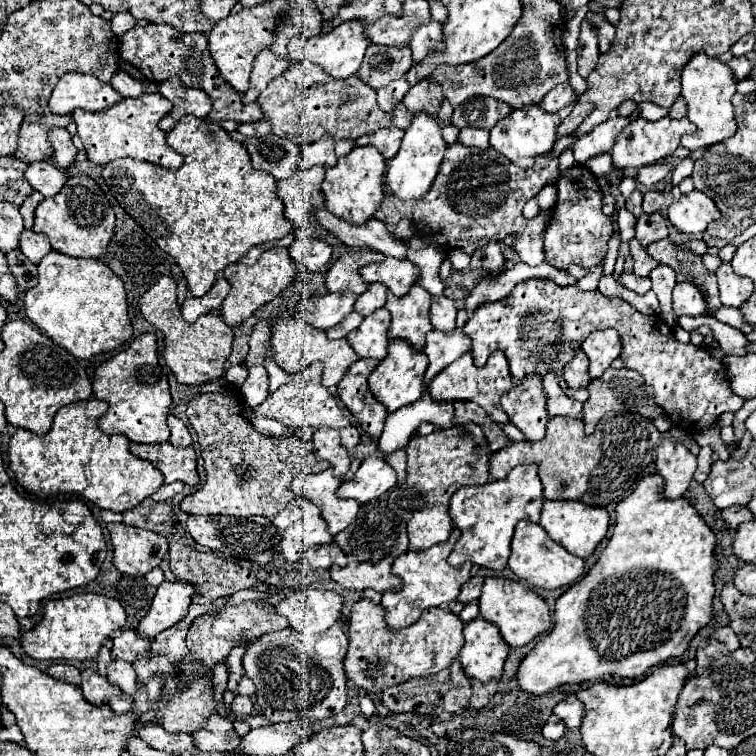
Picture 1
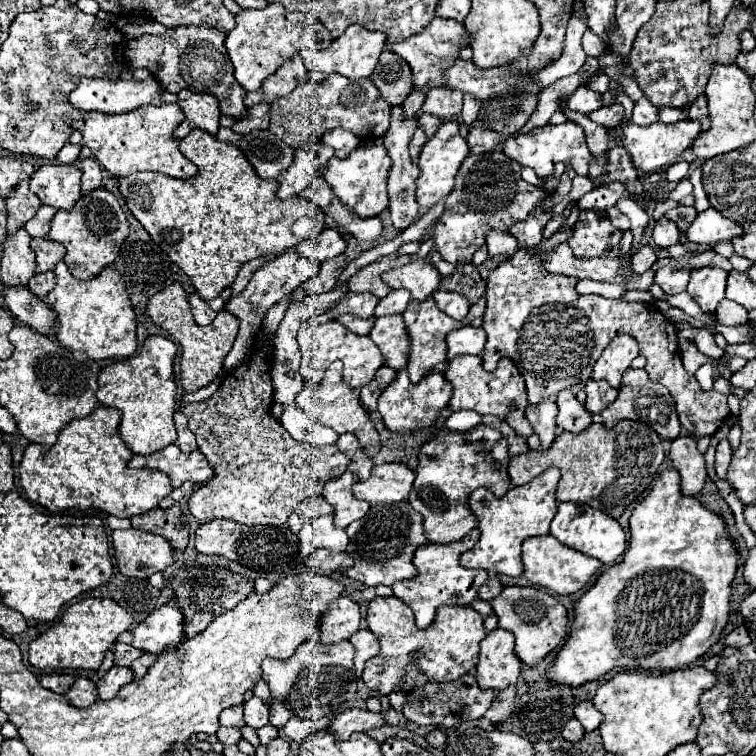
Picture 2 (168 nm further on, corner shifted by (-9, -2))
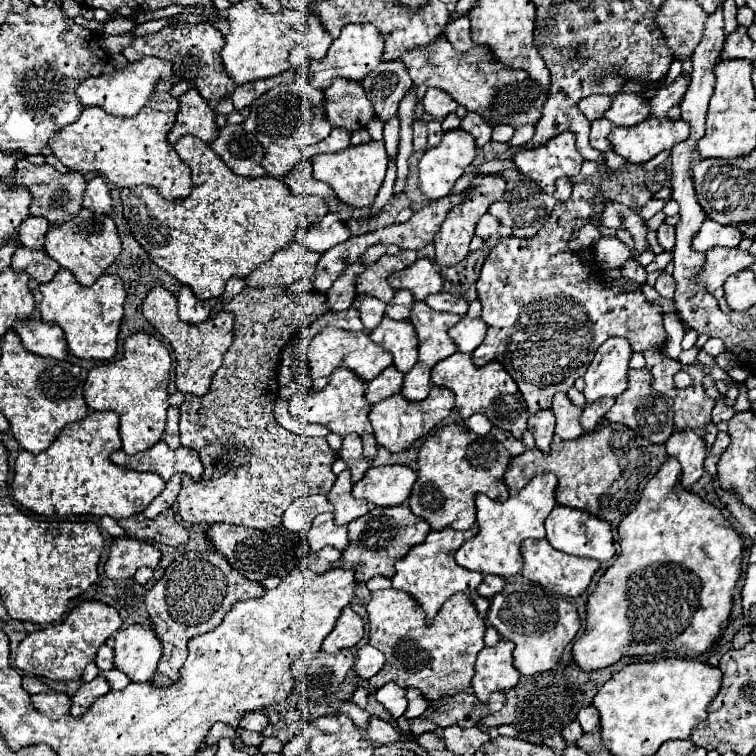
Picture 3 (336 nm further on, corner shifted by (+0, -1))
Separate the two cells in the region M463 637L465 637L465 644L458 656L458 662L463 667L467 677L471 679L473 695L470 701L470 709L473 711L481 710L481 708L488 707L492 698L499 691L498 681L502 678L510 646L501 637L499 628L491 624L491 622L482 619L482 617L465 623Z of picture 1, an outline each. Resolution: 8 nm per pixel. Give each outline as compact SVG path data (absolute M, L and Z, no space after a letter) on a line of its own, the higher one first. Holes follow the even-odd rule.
M478 617L465 623L463 637L465 644L458 656L458 662L467 677L481 683L500 681L510 646L501 637L499 628Z
M471 679L472 700L470 701L470 709L473 711L486 708L492 701L492 698L498 693L498 680L491 680L488 683L481 683L475 679Z

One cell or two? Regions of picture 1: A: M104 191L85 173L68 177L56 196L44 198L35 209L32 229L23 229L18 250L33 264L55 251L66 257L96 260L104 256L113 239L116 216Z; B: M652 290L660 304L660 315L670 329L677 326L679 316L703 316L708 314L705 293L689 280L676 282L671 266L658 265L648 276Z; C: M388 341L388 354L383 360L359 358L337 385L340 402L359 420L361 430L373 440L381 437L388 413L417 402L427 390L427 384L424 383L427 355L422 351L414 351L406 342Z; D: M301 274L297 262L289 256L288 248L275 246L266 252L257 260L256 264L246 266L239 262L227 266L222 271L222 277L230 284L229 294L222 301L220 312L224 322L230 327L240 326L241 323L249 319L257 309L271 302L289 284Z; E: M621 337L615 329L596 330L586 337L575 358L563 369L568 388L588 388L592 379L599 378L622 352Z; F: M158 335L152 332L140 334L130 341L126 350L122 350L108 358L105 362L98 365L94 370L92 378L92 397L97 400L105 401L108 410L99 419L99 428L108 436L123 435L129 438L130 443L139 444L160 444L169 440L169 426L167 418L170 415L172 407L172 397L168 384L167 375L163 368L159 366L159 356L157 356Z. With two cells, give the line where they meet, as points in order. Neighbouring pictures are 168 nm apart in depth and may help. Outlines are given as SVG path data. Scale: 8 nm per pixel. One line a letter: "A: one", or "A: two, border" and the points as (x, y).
A: two, border (31, 229), (43, 233), (48, 238), (52, 250)
B: two, border (676, 282), (671, 292), (671, 298), (672, 310), (678, 316)
C: two, border (380, 361), (368, 375), (368, 389), (388, 412)
D: one
E: two, border (580, 348), (588, 359), (587, 370), (592, 378)
F: one

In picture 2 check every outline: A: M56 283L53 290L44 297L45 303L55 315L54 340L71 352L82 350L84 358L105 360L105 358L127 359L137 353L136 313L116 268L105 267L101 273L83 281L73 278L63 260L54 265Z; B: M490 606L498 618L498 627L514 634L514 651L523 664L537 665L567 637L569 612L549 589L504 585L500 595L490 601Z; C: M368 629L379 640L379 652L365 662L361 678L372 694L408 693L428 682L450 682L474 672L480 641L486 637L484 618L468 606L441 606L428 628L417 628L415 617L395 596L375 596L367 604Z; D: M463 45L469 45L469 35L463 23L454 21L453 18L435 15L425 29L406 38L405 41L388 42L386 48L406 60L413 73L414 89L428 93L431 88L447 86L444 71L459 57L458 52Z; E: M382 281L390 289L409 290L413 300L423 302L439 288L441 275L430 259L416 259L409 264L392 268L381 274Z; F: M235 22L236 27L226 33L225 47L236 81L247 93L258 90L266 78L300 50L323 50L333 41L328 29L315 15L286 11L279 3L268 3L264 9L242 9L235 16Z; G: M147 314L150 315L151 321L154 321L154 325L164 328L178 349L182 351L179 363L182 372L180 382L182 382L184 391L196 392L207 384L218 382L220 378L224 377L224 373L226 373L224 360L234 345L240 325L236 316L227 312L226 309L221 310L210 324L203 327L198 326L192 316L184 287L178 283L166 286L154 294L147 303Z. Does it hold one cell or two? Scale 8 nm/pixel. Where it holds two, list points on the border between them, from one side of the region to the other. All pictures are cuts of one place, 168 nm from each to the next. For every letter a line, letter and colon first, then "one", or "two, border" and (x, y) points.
A: one
B: one
C: one
D: one
E: one
F: one
G: one

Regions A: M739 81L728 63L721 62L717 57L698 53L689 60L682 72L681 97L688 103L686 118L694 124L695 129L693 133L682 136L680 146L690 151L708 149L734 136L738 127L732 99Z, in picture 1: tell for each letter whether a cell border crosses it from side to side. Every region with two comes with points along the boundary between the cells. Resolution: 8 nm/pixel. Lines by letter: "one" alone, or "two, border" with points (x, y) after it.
A: one

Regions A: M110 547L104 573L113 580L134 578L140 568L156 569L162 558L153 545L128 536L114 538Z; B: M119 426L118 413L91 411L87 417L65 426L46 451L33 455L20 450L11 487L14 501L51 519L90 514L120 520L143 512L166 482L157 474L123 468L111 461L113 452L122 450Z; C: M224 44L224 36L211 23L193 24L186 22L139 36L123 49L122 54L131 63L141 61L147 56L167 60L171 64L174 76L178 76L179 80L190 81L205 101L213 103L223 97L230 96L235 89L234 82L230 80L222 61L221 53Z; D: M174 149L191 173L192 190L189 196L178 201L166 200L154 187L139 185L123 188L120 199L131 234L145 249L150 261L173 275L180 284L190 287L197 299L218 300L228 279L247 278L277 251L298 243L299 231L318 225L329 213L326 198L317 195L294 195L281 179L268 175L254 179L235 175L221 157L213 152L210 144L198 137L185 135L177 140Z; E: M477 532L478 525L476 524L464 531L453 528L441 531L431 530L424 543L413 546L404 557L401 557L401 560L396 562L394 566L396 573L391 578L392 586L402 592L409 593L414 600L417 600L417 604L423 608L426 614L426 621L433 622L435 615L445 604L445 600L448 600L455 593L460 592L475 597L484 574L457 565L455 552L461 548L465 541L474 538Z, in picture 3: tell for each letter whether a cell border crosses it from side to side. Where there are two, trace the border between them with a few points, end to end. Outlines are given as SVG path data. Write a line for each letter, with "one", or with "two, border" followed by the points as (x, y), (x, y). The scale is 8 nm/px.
A: one
B: one
C: one
D: one
E: one

